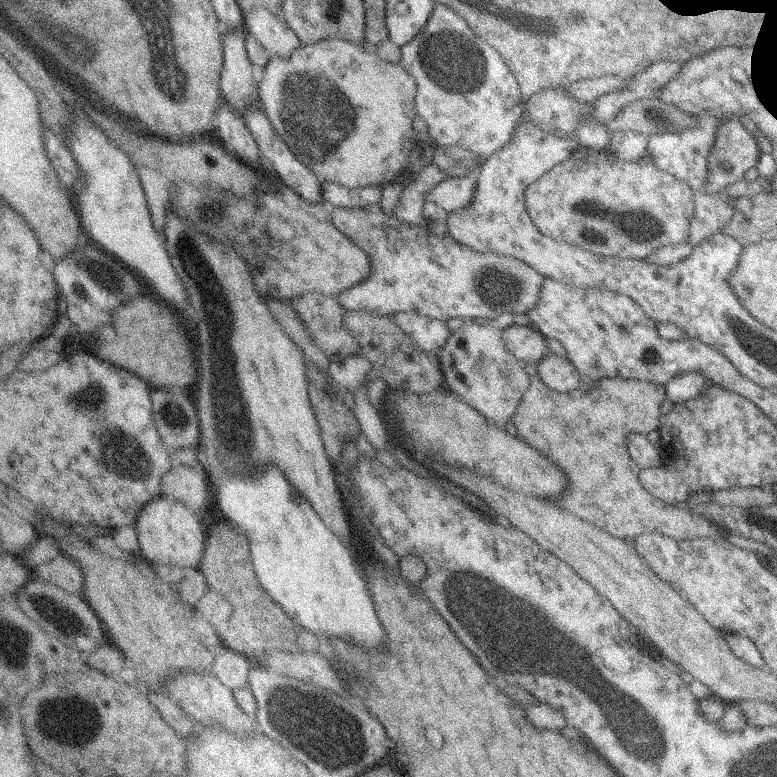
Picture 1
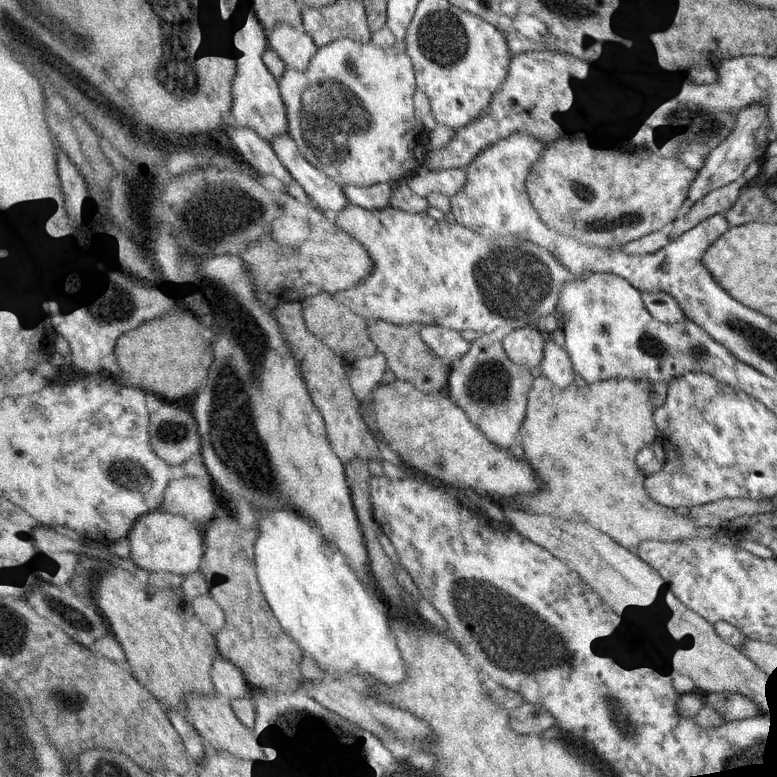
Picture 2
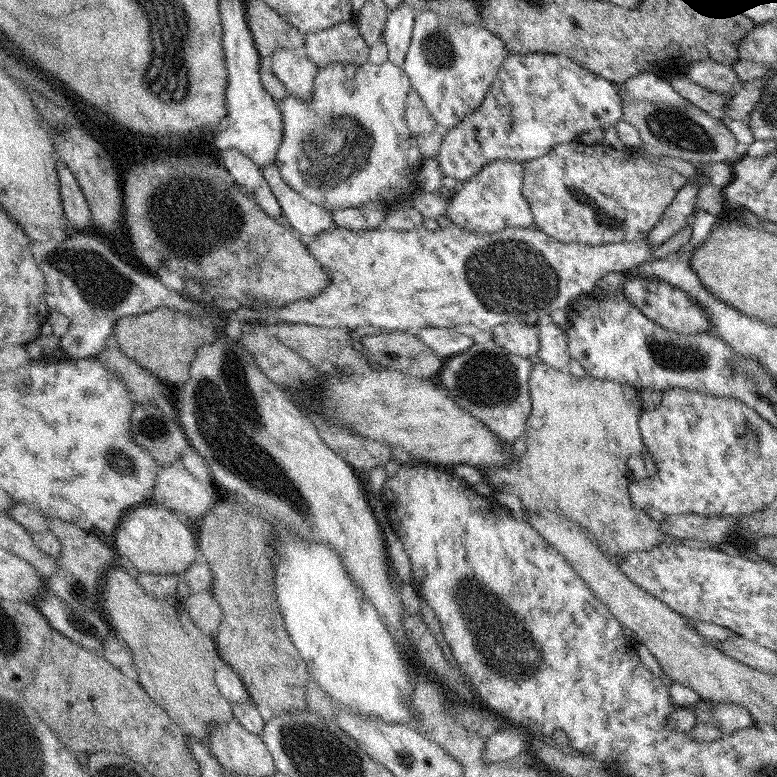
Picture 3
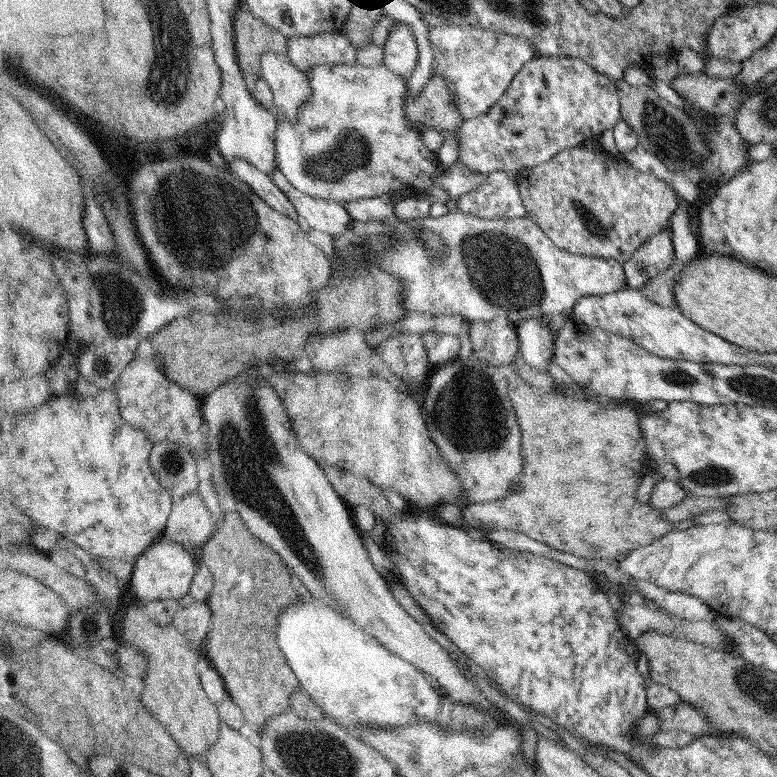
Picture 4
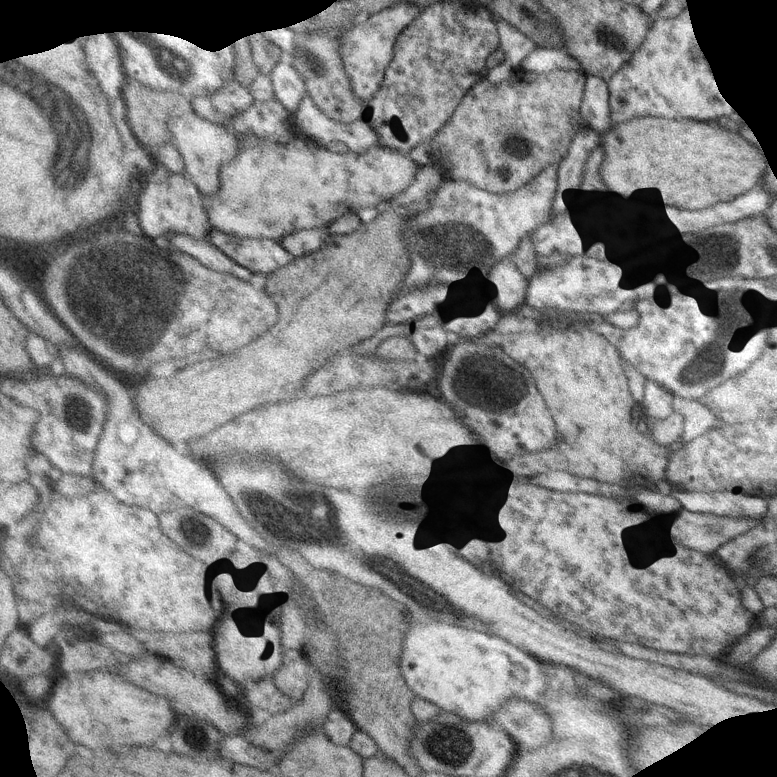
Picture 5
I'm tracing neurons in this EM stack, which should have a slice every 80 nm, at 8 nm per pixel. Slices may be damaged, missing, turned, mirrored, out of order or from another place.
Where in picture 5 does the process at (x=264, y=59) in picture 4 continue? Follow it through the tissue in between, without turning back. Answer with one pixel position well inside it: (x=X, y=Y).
(x=205, y=147)

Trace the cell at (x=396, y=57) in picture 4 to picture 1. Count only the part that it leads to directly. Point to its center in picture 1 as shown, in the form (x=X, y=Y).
(x=410, y=8)

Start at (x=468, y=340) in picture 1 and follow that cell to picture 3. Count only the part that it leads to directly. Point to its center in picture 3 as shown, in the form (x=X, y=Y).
(x=491, y=384)

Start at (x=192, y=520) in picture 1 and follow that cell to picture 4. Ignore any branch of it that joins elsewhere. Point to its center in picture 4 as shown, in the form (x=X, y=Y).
(x=164, y=572)

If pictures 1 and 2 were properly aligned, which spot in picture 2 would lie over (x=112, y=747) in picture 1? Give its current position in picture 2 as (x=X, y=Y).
(x=111, y=730)

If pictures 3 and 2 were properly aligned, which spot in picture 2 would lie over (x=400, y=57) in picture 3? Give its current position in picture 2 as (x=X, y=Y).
(x=400, y=45)

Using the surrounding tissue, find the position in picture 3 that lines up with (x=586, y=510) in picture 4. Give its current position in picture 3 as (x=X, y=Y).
(x=578, y=499)

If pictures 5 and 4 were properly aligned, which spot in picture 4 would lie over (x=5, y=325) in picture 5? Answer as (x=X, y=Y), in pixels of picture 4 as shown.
(x=75, y=209)

